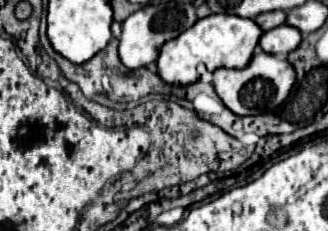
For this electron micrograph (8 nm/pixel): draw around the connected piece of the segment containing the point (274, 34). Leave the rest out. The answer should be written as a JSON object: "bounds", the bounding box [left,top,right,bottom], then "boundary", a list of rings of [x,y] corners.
{"bounds":[258,25,302,55],"boundary":[[[280,25],[262,33],[258,47],[270,55],[288,55],[300,45],[300,41],[302,35],[298,33],[298,29],[290,29],[290,25]]]}

